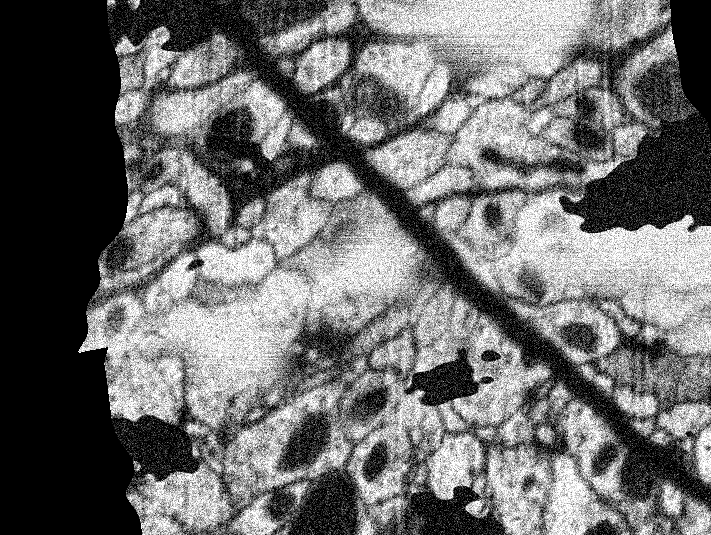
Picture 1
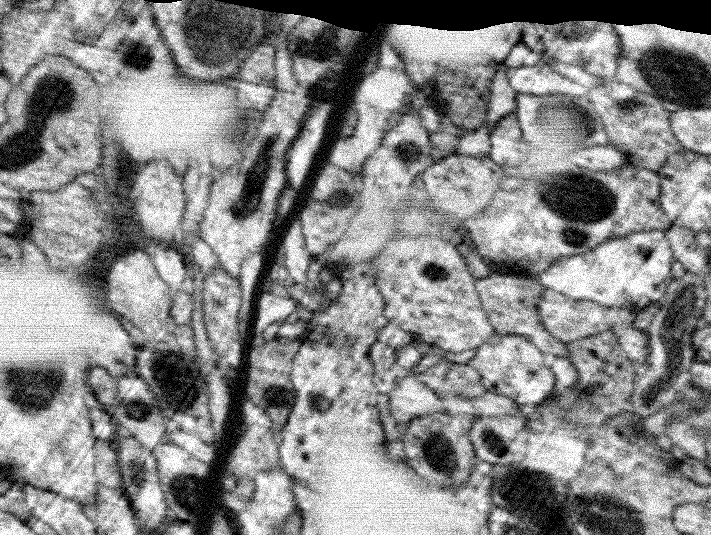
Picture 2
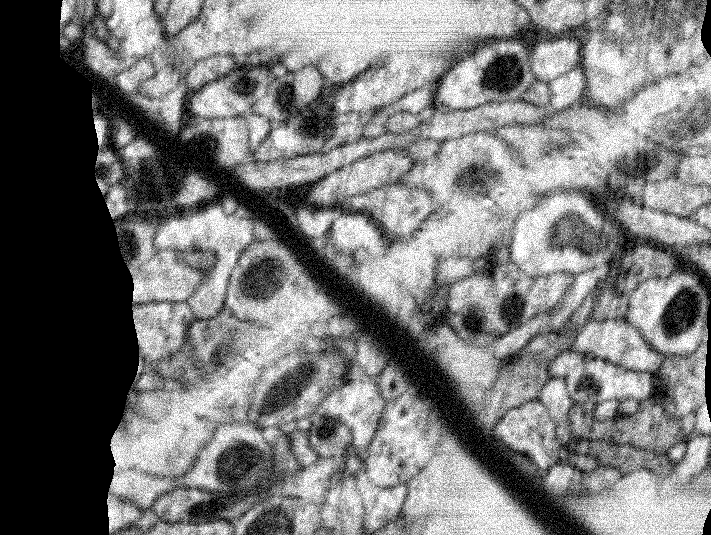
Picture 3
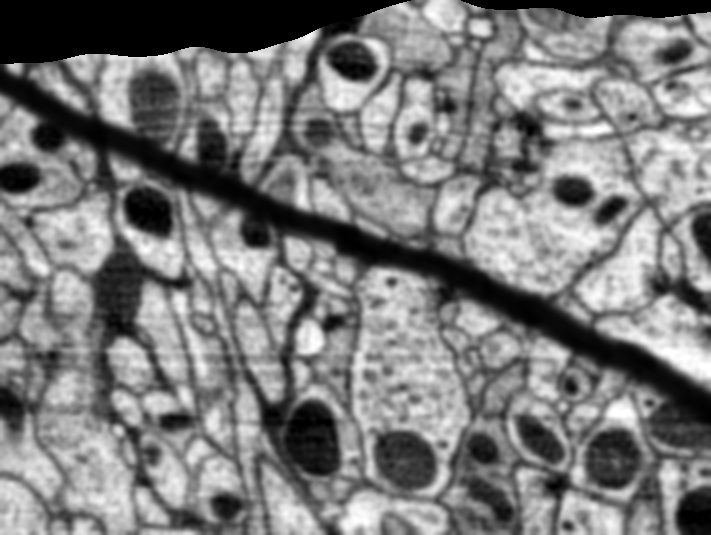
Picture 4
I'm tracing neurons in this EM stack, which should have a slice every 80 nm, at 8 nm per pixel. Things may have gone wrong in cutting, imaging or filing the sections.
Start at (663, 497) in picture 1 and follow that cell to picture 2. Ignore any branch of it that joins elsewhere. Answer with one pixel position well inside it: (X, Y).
(603, 159)

